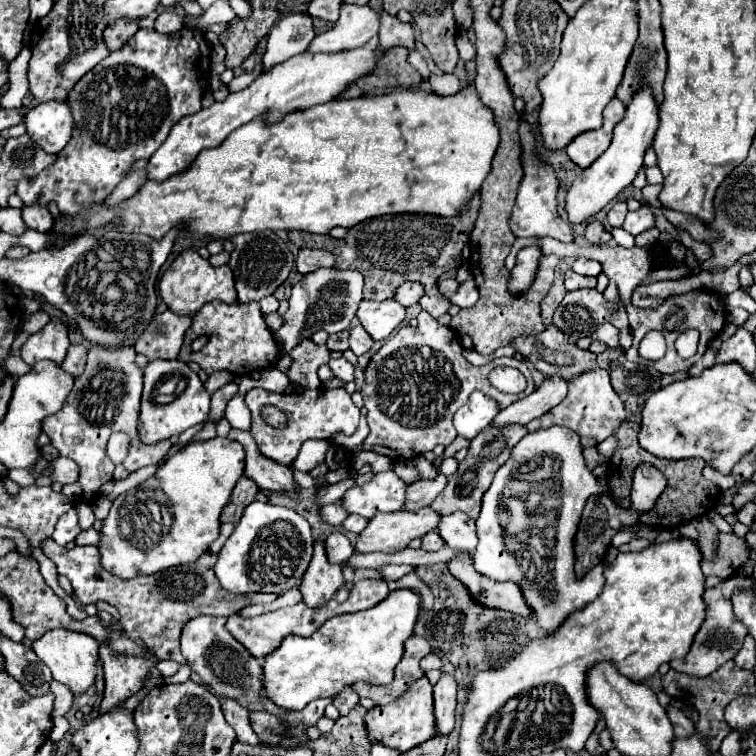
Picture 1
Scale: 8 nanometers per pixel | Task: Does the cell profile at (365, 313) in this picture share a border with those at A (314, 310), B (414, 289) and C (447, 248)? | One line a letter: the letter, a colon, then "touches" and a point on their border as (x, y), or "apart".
A: touches (358, 307)
B: touches (400, 303)
C: touches (378, 300)

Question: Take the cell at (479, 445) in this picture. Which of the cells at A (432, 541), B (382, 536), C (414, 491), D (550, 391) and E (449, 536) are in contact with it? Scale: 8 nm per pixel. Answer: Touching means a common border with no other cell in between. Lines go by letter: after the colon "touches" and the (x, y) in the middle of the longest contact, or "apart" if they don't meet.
A: apart
B: touches (435, 510)
C: touches (441, 492)
D: touches (508, 424)
E: touches (463, 513)

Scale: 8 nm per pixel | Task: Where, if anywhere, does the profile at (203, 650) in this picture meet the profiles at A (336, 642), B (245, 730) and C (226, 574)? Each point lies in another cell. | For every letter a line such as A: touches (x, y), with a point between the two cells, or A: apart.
A: touches (263, 678)
B: touches (235, 701)
C: apart

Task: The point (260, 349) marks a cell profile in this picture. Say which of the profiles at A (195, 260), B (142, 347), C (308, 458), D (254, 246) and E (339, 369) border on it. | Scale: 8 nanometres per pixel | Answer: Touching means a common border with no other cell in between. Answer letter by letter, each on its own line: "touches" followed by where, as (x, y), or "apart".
A: touches (212, 301)
B: touches (184, 337)
C: apart
D: touches (247, 302)
E: apart

